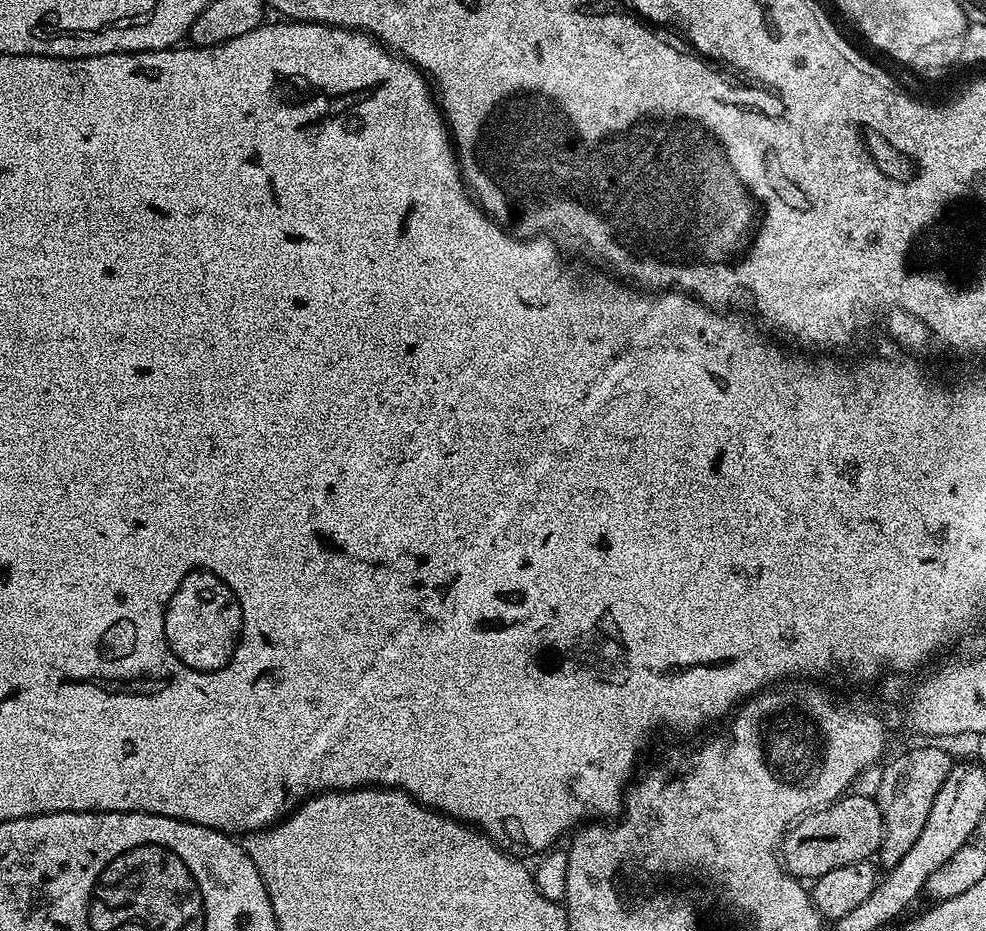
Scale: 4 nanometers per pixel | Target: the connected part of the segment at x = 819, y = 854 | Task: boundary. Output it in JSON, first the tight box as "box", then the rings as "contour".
{"box":[778,794,884,882],"contour":[[[845,794],[839,800],[817,807],[816,812],[797,819],[784,833],[778,855],[792,876],[801,882],[815,882],[830,870],[842,870],[842,866],[854,866],[863,860],[871,861],[879,853],[884,837],[882,814],[875,799],[868,796]]]}

